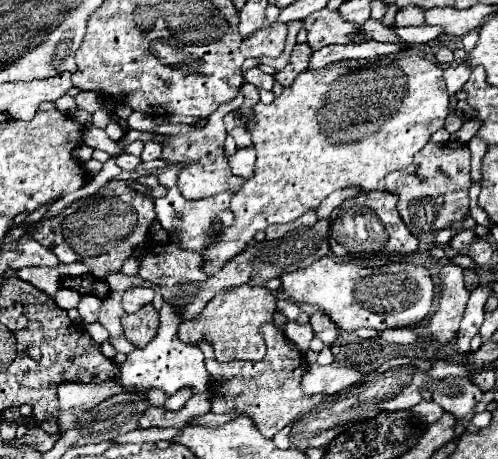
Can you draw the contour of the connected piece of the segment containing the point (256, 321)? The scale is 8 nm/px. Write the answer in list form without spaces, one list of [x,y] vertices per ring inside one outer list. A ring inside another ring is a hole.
[[[238,286],[218,294],[212,302],[208,302],[196,320],[192,318],[182,322],[178,328],[178,338],[190,344],[196,344],[196,340],[200,338],[212,340],[218,362],[232,362],[232,360],[258,362],[266,354],[266,344],[264,338],[260,336],[260,324],[272,322],[274,310],[276,310],[276,296],[268,288]]]

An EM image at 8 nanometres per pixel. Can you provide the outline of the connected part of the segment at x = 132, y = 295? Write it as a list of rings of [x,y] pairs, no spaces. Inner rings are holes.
[[[128,288],[122,296],[122,308],[124,308],[124,312],[132,314],[132,312],[140,310],[144,304],[152,302],[152,298],[154,298],[152,288]]]

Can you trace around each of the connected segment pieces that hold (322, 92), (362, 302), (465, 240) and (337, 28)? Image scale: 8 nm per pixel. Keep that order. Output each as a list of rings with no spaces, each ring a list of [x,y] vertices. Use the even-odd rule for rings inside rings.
[[[402,56],[396,60],[368,60],[362,66],[332,64],[322,70],[302,72],[284,92],[272,102],[258,102],[252,108],[254,116],[246,120],[258,152],[254,176],[244,182],[238,194],[230,200],[234,224],[224,228],[222,234],[210,242],[200,254],[204,258],[204,272],[214,276],[228,260],[238,256],[252,240],[254,234],[266,230],[270,224],[294,222],[334,190],[358,186],[364,192],[380,188],[386,174],[410,166],[416,152],[420,152],[430,136],[444,128],[448,116],[448,92],[442,78],[442,68],[420,56]]]
[[[326,256],[304,270],[284,274],[282,290],[292,302],[322,308],[338,328],[346,332],[358,328],[382,332],[416,326],[430,316],[434,300],[434,282],[428,272],[422,272],[421,265],[398,261],[364,268],[354,262],[336,262],[332,256]]]
[[[462,230],[462,232],[458,232],[458,234],[448,242],[448,246],[456,248],[456,250],[462,250],[462,248],[470,246],[472,242],[476,242],[476,234],[474,234],[474,230]]]
[[[318,10],[304,18],[304,30],[308,32],[308,44],[312,50],[320,50],[328,44],[348,44],[352,40],[360,42],[364,38],[362,26],[346,22],[338,10]]]

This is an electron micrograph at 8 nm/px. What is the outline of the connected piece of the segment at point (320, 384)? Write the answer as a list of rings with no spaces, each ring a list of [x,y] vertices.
[[[310,364],[304,374],[302,388],[308,394],[336,394],[356,382],[360,382],[360,370],[356,366],[318,366]]]

